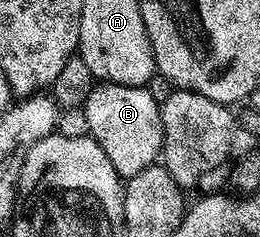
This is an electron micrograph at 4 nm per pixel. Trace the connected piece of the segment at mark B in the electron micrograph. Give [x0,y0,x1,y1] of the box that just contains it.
[82,82,163,180]

